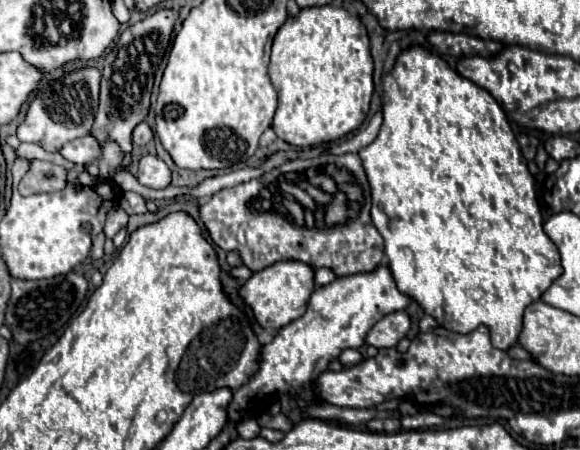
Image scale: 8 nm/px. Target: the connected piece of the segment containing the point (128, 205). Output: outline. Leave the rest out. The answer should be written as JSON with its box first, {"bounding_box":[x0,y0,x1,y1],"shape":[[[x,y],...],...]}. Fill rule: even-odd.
{"bounding_box":[119,192,147,215],"shape":[[[124,192],[119,201],[119,205],[128,215],[143,214],[147,212],[144,198],[134,192]]]}

